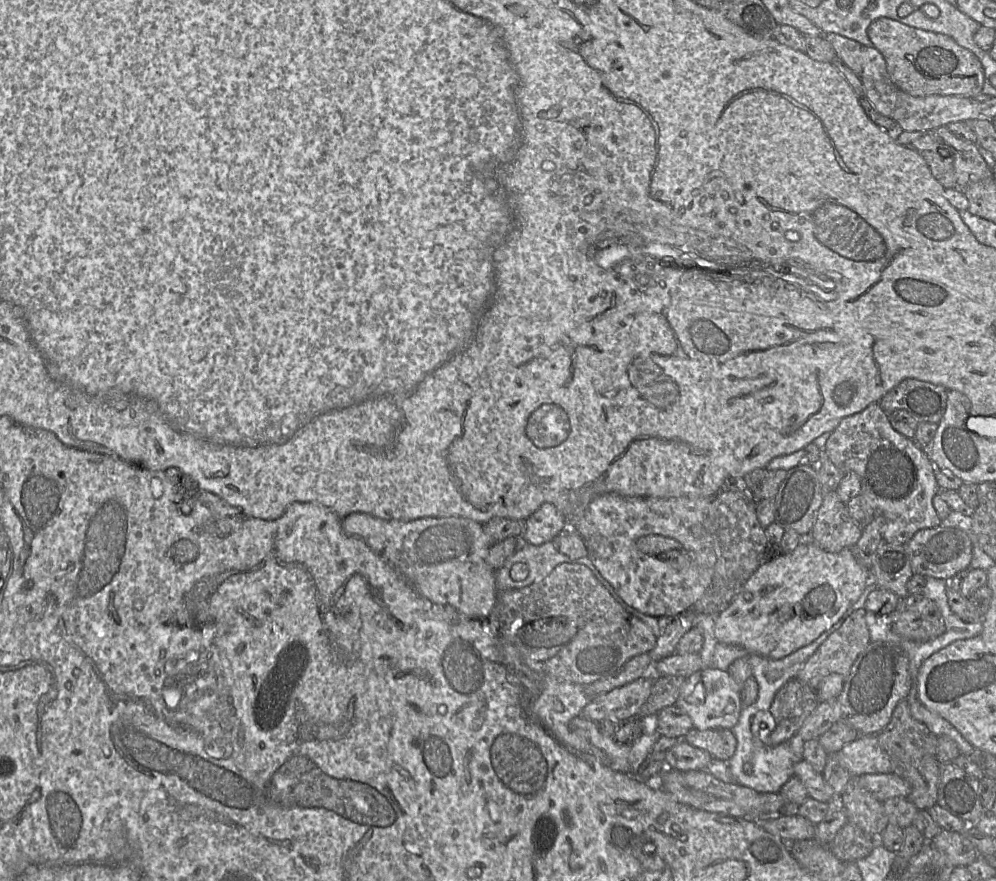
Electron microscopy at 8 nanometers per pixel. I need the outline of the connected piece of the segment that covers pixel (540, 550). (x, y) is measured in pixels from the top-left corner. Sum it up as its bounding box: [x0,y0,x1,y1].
[495,541,572,592]

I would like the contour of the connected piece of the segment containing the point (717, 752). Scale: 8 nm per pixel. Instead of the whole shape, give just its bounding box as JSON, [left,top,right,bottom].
[683,728,737,761]

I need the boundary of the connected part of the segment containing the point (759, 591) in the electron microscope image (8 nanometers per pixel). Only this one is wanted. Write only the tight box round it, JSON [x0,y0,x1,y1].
[714,533,869,659]

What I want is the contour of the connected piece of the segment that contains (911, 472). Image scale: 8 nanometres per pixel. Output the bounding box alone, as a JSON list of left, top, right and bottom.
[823,403,942,545]

